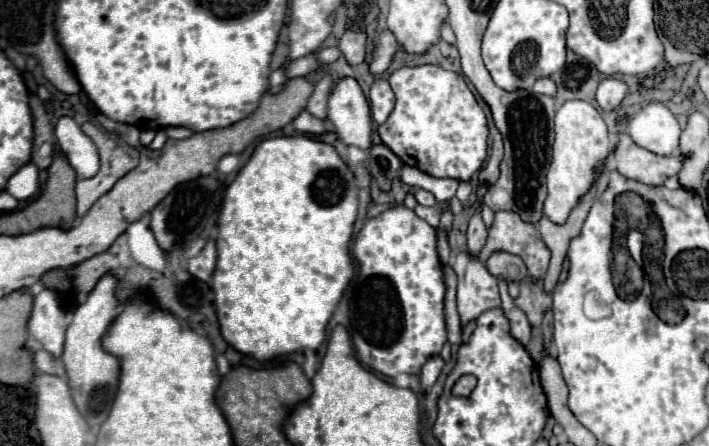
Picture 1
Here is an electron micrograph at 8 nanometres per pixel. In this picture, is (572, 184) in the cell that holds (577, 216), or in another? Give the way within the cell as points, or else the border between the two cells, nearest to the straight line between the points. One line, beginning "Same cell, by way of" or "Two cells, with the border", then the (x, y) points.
Two cells, with the border (544, 217), (549, 218), (556, 224), (566, 222), (570, 212), (576, 207), (580, 198), (586, 194), (594, 183), (597, 173), (602, 172)

